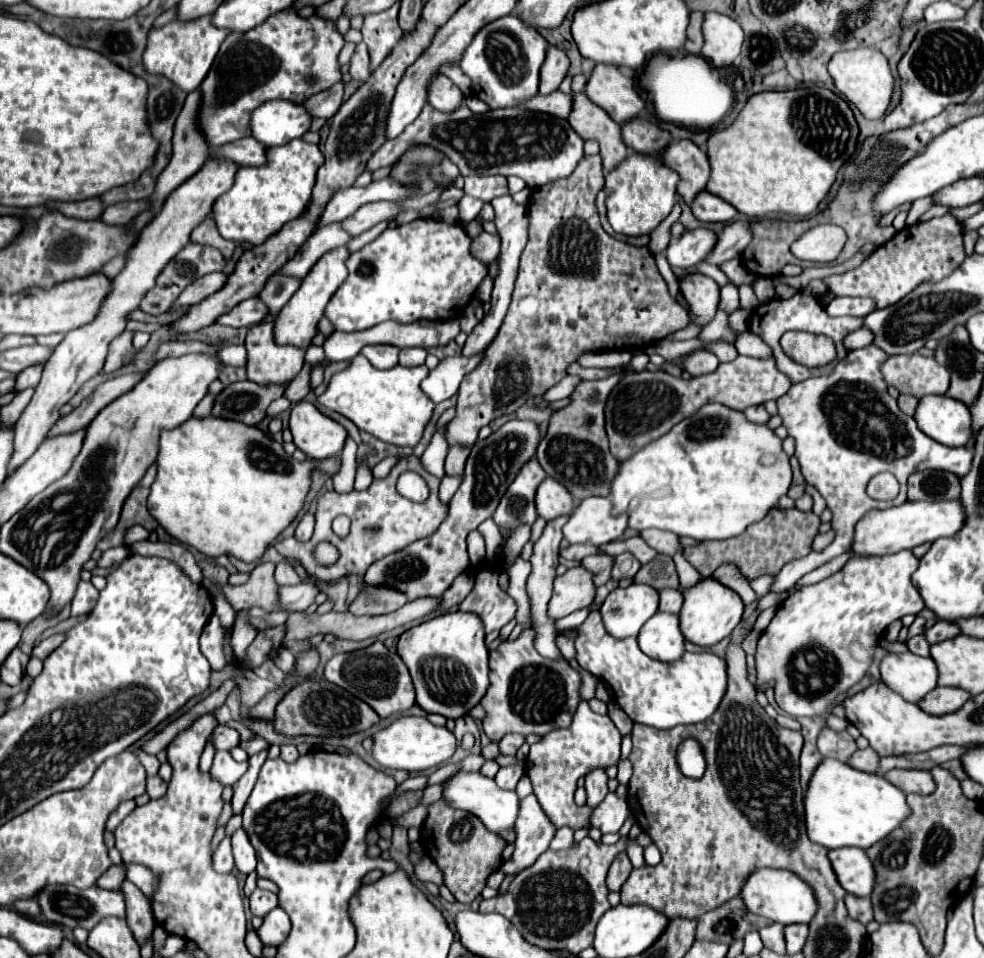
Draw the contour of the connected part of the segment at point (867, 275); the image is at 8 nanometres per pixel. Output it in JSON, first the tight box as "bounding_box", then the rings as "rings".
{"bounding_box":[822,214,966,308],"rings":[[[946,214],[946,216],[940,216],[940,218],[932,218],[928,222],[918,222],[914,226],[906,226],[904,230],[896,232],[896,236],[890,242],[886,242],[884,246],[878,246],[854,270],[848,270],[844,274],[828,276],[822,282],[826,284],[826,288],[834,296],[868,296],[868,298],[872,298],[876,302],[876,308],[886,308],[886,306],[892,306],[898,300],[902,300],[906,294],[910,294],[920,282],[924,282],[924,280],[942,280],[944,276],[952,274],[964,260],[966,260],[966,250],[964,250],[962,222],[956,216]]]}

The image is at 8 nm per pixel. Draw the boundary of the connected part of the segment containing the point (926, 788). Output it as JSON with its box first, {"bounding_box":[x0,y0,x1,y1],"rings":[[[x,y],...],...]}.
{"bounding_box":[884,769,936,794],"rings":[[[894,769],[887,772],[884,778],[890,780],[900,790],[904,790],[906,794],[910,794],[910,792],[930,794],[936,788],[930,770]]]}

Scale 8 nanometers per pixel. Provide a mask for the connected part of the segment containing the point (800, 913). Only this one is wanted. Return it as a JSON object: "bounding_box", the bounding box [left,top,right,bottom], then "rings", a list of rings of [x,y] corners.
{"bounding_box":[740,868,818,924],"rings":[[[760,868],[748,878],[748,882],[744,884],[740,894],[750,912],[766,916],[780,924],[810,924],[810,920],[818,912],[818,902],[816,902],[814,890],[790,870]]]}

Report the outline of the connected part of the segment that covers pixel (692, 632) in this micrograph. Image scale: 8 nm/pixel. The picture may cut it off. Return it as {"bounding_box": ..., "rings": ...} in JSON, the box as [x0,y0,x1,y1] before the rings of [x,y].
{"bounding_box":[678,578,744,648],"rings":[[[714,578],[702,580],[700,584],[696,584],[692,588],[682,588],[682,594],[684,594],[684,606],[682,606],[682,612],[678,614],[680,630],[682,630],[684,638],[692,644],[698,644],[704,648],[714,646],[720,640],[724,640],[726,636],[730,636],[732,630],[742,620],[742,614],[744,614],[742,598],[734,590],[726,588],[724,584],[720,584]]]}

